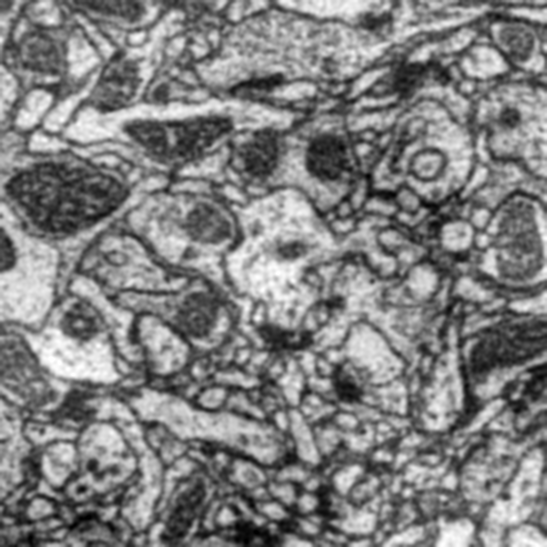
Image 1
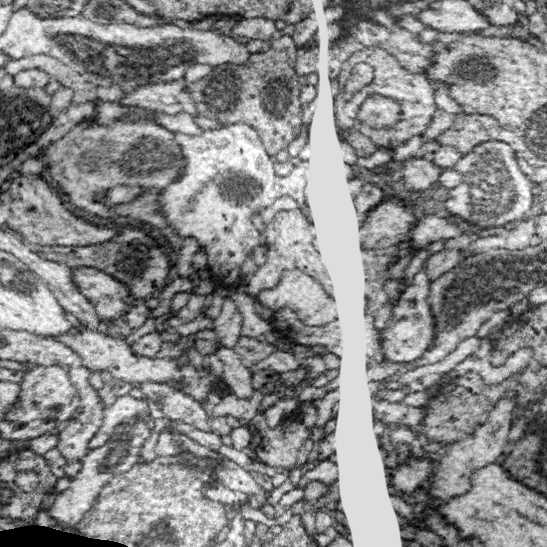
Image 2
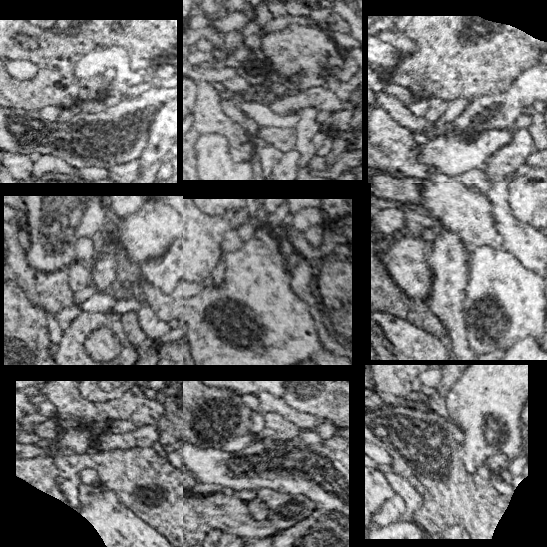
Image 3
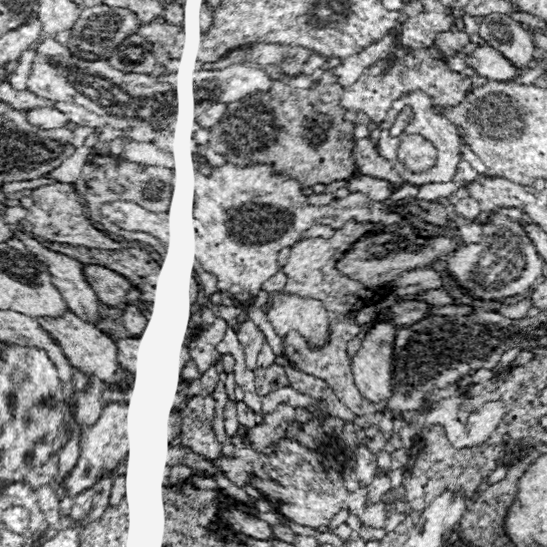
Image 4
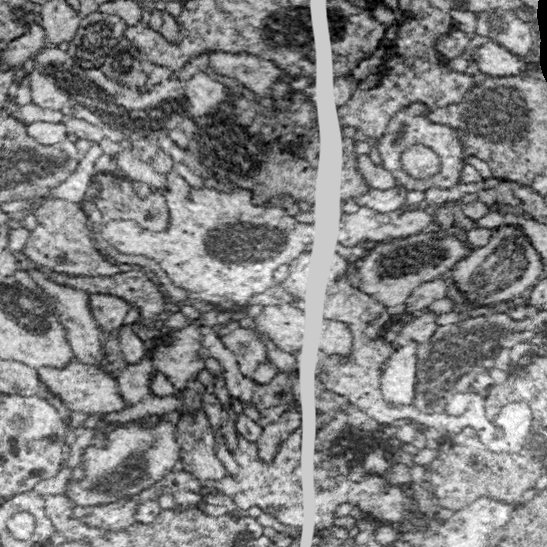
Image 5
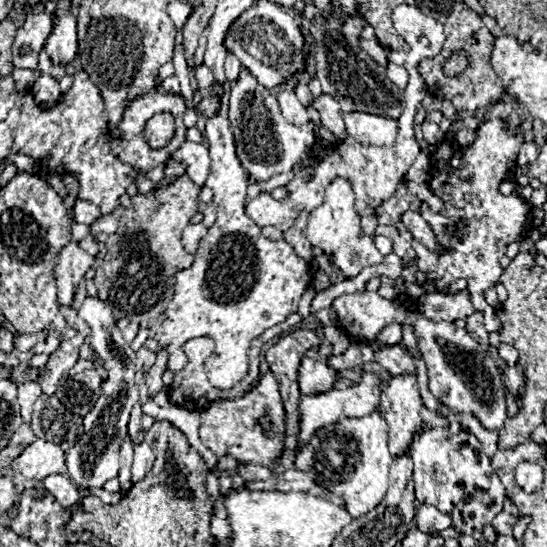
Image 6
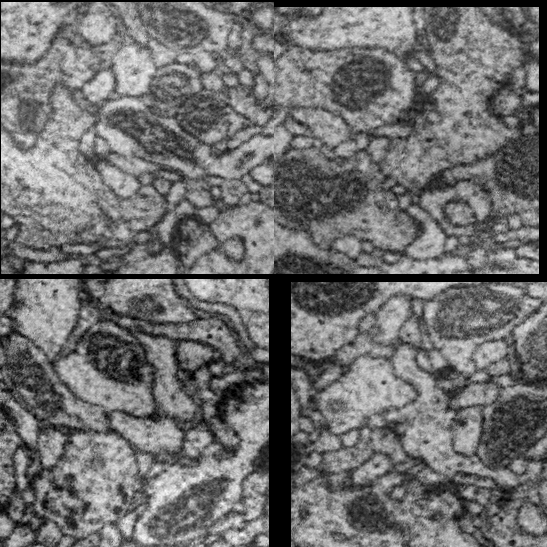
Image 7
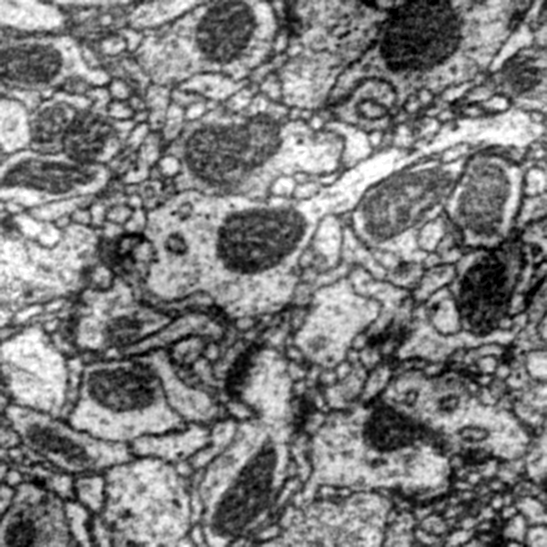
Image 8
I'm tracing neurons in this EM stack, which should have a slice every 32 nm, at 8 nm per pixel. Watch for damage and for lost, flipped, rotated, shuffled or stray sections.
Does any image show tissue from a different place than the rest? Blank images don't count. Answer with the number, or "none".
none

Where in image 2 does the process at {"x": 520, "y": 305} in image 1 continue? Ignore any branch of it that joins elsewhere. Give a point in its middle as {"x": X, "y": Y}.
{"x": 520, "y": 239}

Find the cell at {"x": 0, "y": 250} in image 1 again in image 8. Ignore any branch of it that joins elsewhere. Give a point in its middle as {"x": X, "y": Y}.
{"x": 35, "y": 374}

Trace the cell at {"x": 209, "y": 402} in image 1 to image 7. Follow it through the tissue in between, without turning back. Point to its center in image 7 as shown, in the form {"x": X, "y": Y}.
{"x": 196, "y": 441}

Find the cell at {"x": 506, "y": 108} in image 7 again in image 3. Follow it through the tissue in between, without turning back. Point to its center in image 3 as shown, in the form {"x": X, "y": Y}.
{"x": 47, "y": 429}

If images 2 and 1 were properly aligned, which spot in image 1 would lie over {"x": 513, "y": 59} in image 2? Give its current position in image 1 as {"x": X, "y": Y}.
{"x": 541, "y": 104}

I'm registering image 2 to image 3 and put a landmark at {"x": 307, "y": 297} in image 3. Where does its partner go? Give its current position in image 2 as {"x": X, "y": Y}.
{"x": 176, "y": 244}

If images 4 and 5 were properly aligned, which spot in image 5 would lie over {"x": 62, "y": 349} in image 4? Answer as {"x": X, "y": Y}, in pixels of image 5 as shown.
{"x": 64, "y": 396}

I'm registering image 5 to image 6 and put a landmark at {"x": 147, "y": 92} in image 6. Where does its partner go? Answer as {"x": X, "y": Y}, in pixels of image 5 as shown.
{"x": 458, "y": 149}

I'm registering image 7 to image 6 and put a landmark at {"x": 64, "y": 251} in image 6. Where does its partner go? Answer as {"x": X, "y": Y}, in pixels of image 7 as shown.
{"x": 343, "y": 122}

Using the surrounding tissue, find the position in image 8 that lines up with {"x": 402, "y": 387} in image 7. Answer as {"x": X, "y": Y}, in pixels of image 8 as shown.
{"x": 369, "y": 300}

